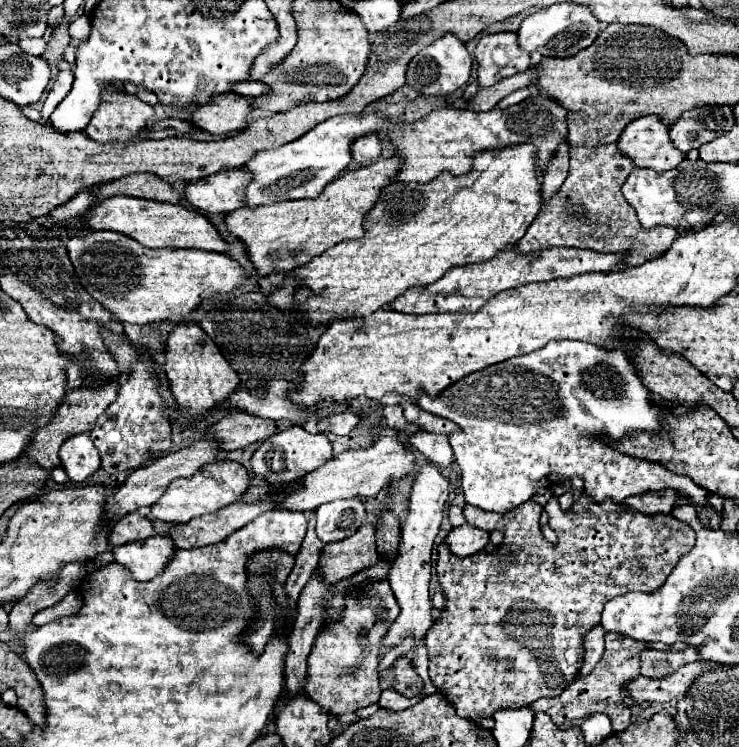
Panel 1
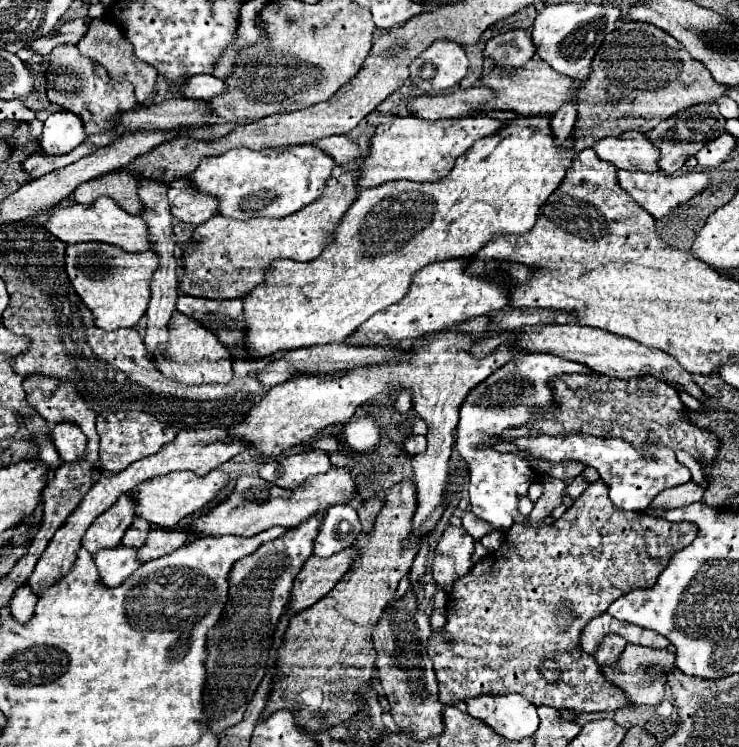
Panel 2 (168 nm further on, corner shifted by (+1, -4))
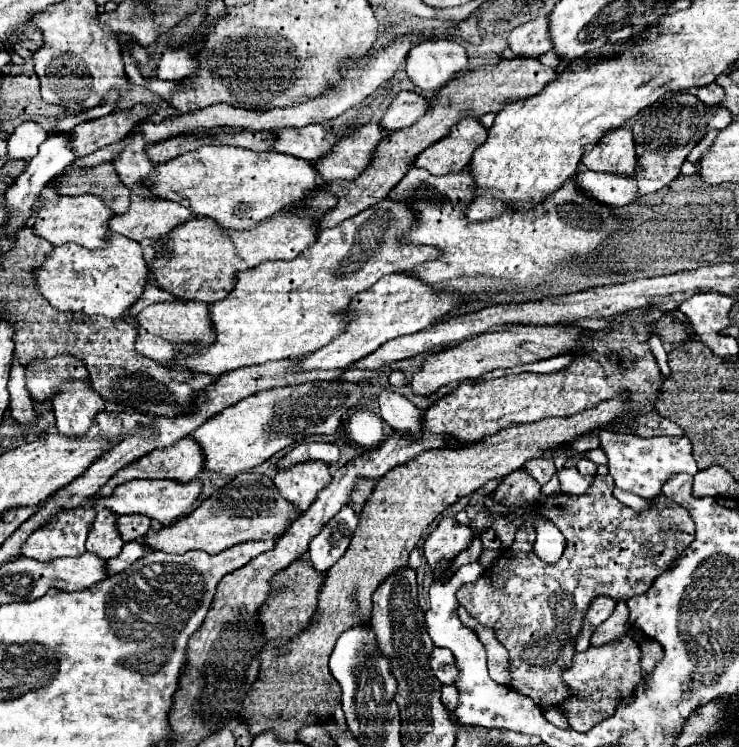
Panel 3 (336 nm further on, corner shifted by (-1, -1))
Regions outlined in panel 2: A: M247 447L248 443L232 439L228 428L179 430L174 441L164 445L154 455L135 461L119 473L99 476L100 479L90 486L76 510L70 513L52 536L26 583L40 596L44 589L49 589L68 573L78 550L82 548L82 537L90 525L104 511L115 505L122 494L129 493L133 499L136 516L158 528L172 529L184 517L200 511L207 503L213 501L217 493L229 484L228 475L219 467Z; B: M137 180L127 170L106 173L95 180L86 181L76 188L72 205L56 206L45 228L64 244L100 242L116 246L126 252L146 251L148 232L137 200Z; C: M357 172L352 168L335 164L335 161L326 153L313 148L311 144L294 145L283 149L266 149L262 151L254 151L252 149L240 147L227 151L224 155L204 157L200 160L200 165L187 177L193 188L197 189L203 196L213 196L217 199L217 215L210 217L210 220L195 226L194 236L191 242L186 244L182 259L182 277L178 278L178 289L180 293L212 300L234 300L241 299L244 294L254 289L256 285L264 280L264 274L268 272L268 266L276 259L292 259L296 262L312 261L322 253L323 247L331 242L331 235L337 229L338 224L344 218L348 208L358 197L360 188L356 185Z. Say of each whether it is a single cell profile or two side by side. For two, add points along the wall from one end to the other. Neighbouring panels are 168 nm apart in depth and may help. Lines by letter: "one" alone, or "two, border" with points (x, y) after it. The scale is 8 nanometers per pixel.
A: two, border (218, 469), (214, 468), (202, 476), (185, 469), (170, 471), (144, 480), (128, 492)
B: two, border (75, 203), (89, 203), (99, 196), (105, 195), (125, 211), (139, 216)
C: two, border (335, 164), (319, 195), (296, 212), (278, 219), (253, 216), (246, 220), (217, 214)

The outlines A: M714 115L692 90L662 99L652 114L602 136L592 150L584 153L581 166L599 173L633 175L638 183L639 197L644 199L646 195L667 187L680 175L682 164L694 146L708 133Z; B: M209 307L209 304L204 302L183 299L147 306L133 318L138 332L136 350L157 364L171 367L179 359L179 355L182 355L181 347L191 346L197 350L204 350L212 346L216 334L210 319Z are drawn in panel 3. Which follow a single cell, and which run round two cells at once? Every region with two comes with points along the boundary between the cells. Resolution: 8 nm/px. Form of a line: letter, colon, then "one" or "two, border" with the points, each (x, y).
A: two, border (630, 125), (634, 153), (637, 156), (637, 168), (633, 175)
B: one

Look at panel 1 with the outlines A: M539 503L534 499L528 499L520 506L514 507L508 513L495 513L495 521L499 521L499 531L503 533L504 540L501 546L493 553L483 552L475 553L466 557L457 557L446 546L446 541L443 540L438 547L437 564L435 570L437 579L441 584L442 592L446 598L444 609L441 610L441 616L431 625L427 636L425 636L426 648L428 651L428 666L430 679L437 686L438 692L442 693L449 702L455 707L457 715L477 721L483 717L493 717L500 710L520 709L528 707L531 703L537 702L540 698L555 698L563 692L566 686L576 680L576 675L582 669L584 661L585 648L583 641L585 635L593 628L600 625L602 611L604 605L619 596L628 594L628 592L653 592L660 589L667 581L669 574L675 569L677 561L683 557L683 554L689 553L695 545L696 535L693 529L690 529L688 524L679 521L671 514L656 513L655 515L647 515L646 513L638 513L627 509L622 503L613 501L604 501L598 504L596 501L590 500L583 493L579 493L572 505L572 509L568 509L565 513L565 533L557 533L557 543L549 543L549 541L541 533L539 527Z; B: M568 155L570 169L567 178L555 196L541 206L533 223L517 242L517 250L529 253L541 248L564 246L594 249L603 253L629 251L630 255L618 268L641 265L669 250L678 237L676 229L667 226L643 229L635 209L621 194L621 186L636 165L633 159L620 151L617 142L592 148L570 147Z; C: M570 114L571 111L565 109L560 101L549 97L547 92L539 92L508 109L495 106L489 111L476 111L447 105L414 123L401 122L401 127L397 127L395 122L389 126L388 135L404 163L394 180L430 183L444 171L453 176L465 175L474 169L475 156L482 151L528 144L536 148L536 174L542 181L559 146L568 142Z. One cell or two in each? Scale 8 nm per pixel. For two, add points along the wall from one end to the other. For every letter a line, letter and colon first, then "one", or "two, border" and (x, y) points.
A: one
B: one
C: one

